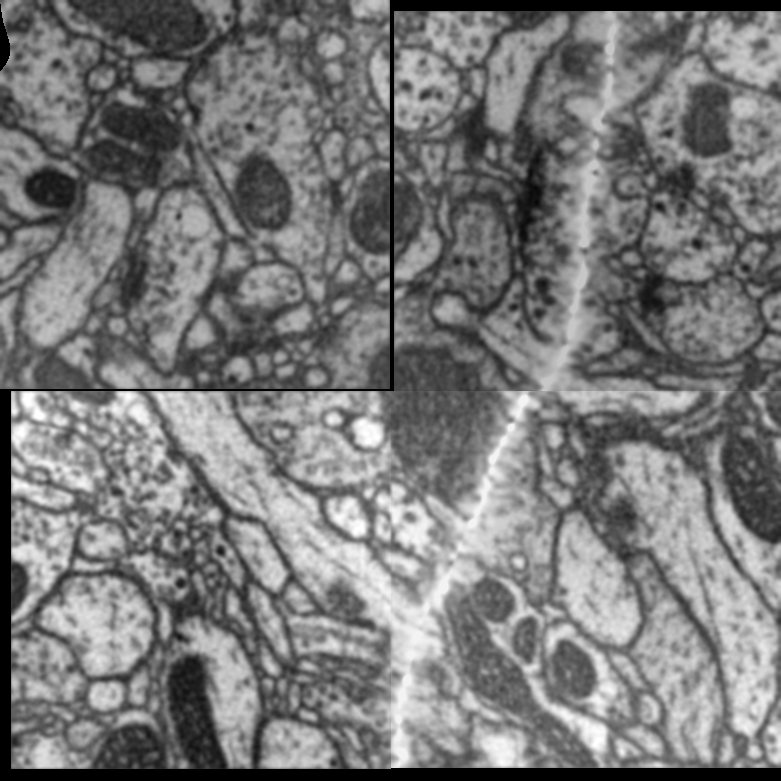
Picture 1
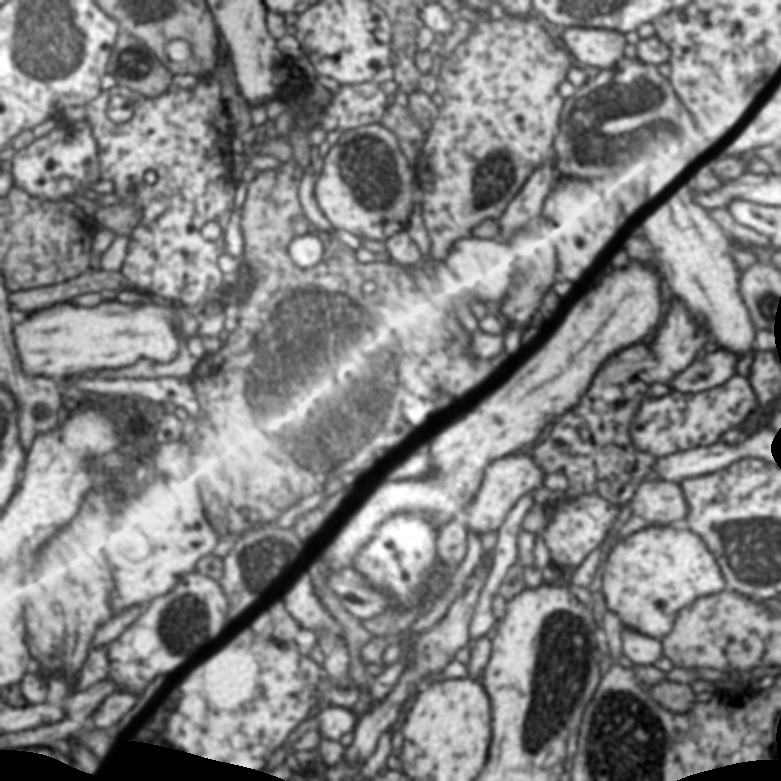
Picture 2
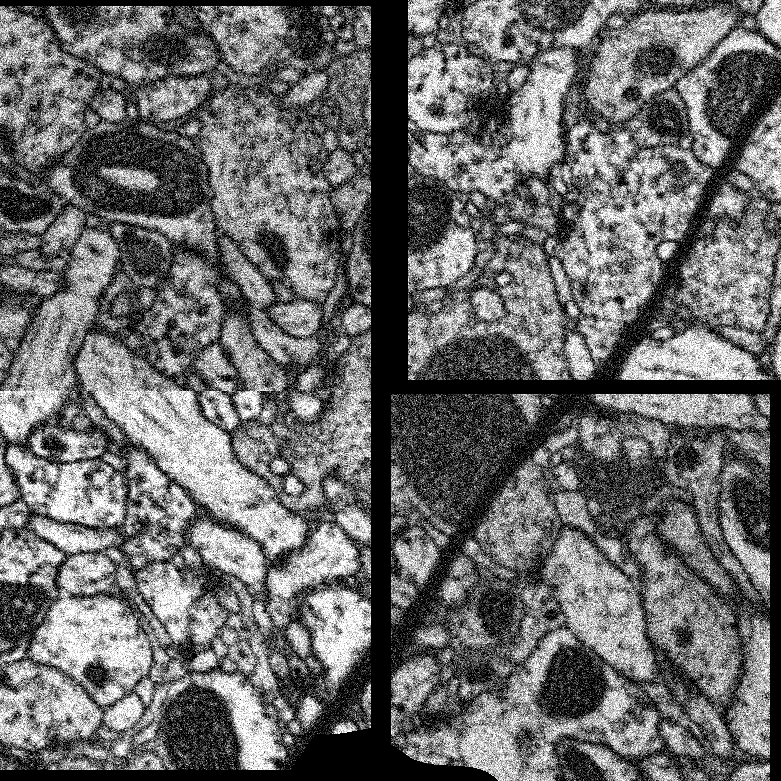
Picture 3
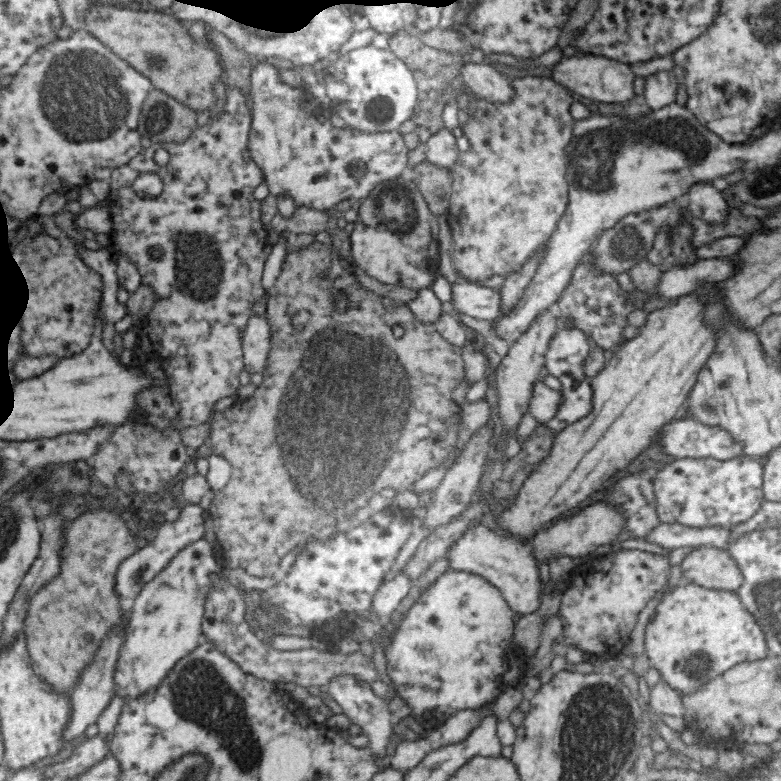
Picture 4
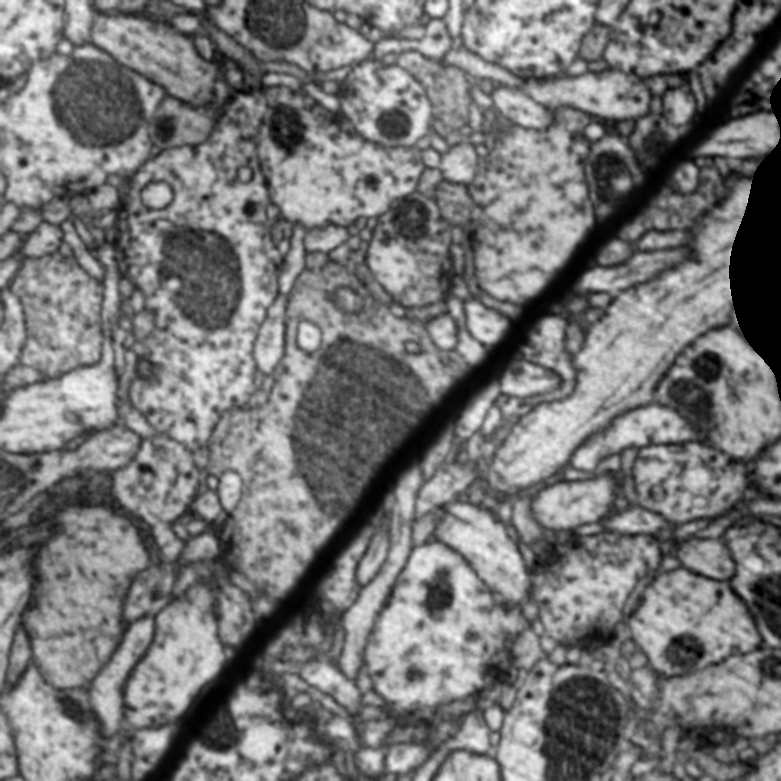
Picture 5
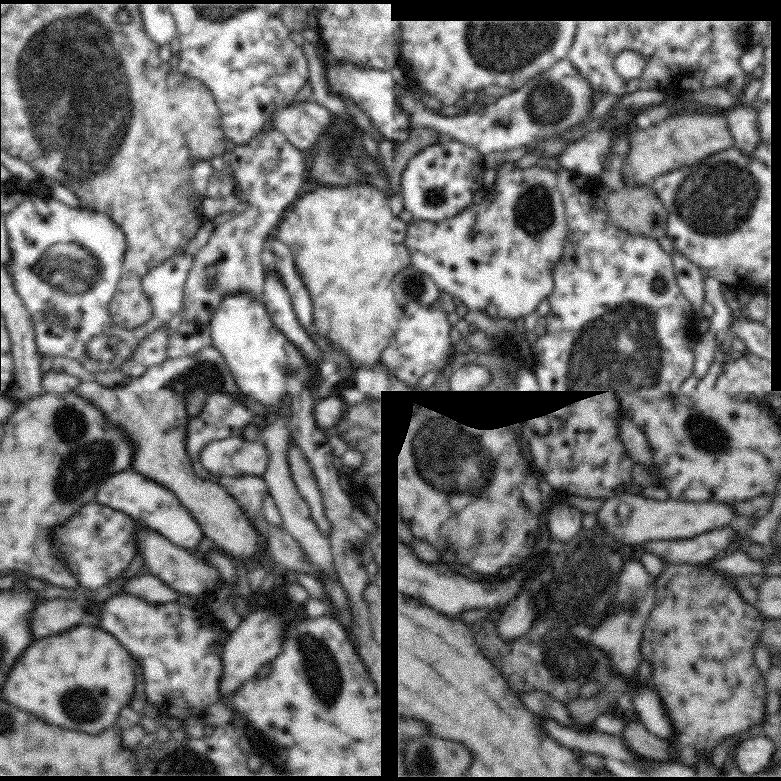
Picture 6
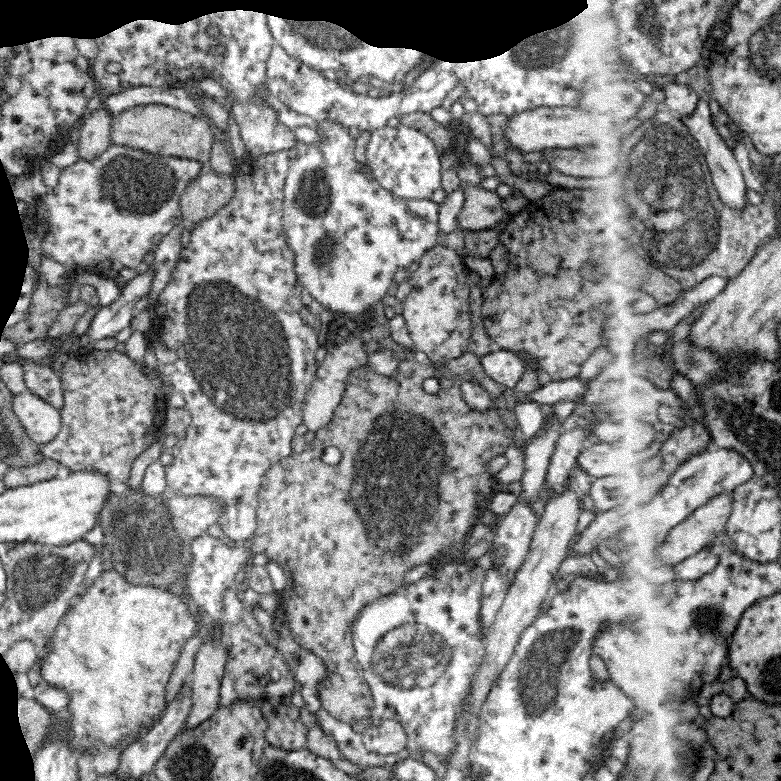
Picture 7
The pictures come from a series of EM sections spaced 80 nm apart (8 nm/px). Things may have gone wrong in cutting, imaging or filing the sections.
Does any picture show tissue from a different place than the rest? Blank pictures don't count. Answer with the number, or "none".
none

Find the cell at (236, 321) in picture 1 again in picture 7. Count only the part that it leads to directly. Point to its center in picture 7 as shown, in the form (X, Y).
(506, 369)

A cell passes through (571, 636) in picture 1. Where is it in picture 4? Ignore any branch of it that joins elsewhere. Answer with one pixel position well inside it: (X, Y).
(270, 769)

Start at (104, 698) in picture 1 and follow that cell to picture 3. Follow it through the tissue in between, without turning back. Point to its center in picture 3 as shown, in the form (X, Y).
(123, 714)

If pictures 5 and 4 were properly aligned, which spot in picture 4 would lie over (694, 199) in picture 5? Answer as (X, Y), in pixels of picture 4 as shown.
(716, 218)

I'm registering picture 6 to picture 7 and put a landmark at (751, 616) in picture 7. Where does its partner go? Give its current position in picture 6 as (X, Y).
(109, 644)

